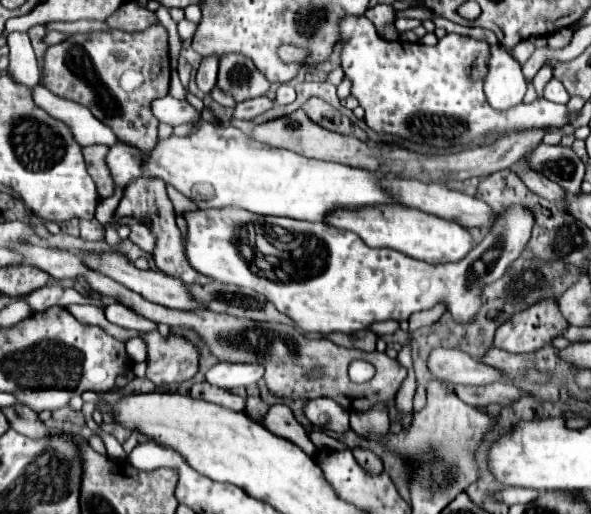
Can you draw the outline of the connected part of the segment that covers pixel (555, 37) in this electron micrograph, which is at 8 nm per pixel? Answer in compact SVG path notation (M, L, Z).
M563 28L563 30L557 30L555 34L547 36L551 48L563 48L563 46L567 46L571 42L571 38L573 38L573 30L571 28Z

